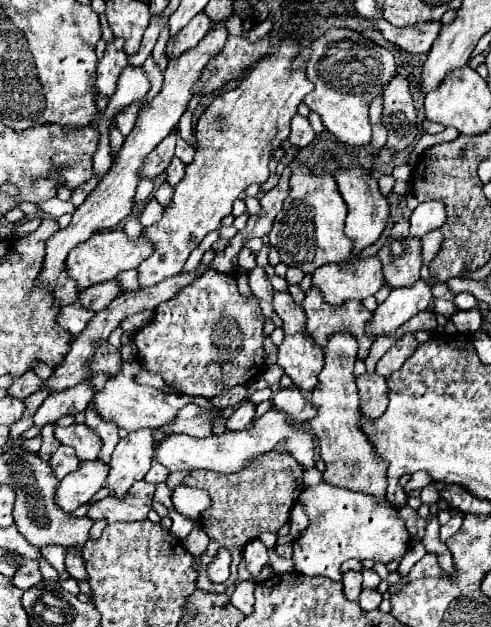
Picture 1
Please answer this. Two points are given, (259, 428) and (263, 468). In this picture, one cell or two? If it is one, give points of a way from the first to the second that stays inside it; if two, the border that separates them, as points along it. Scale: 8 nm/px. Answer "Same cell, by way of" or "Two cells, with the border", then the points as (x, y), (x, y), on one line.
Two cells, with the border (188, 473), (190, 471), (210, 470), (222, 475), (234, 474), (250, 466), (258, 457), (275, 450)

